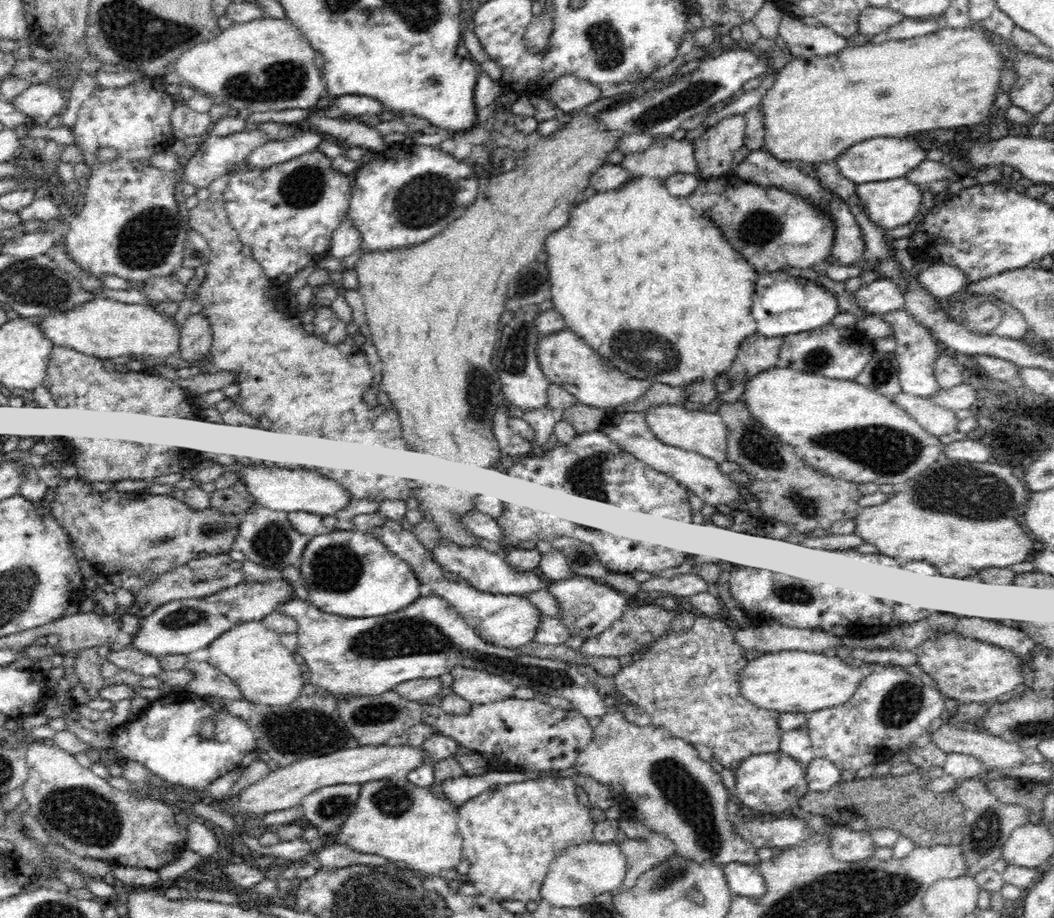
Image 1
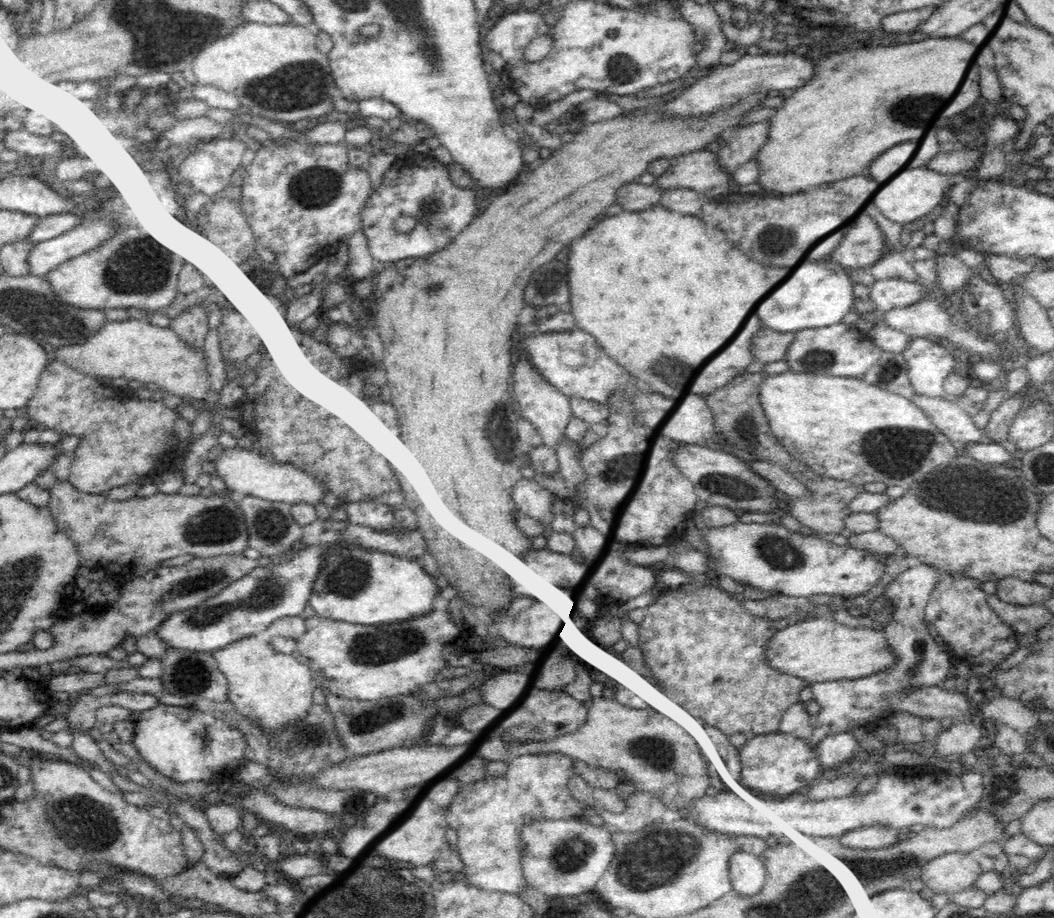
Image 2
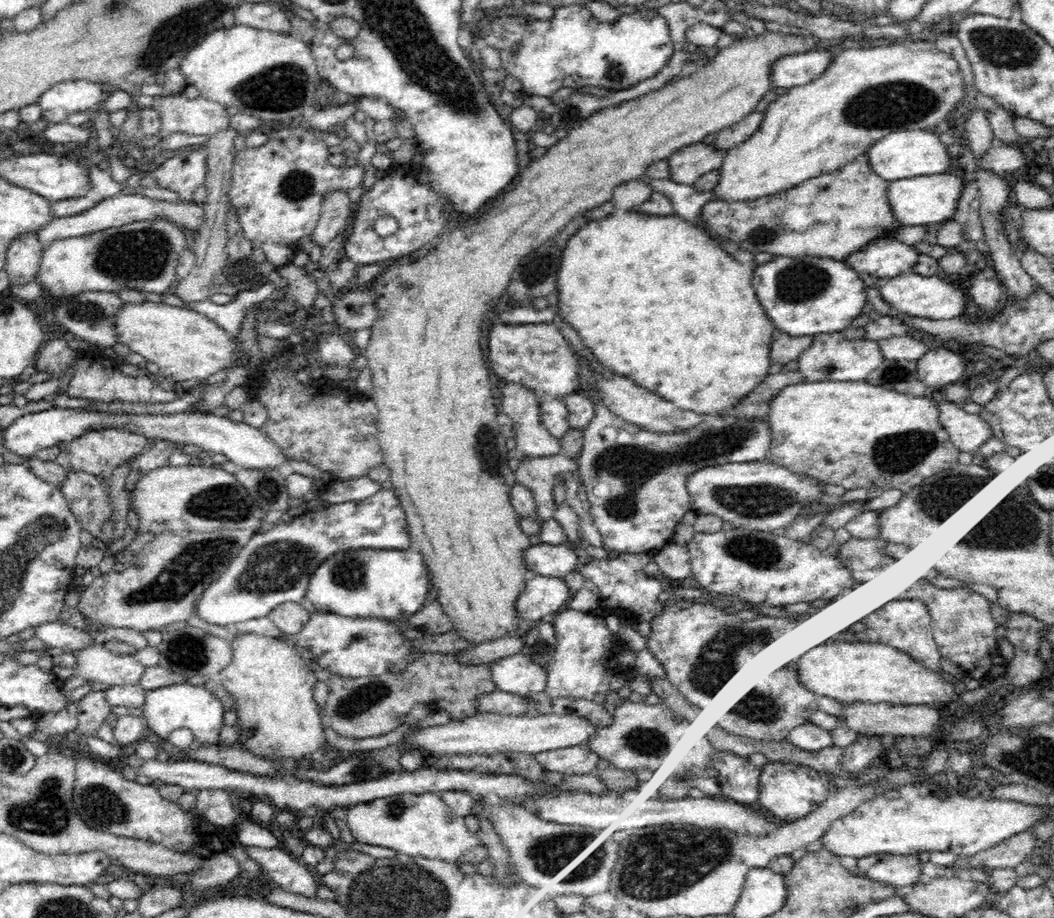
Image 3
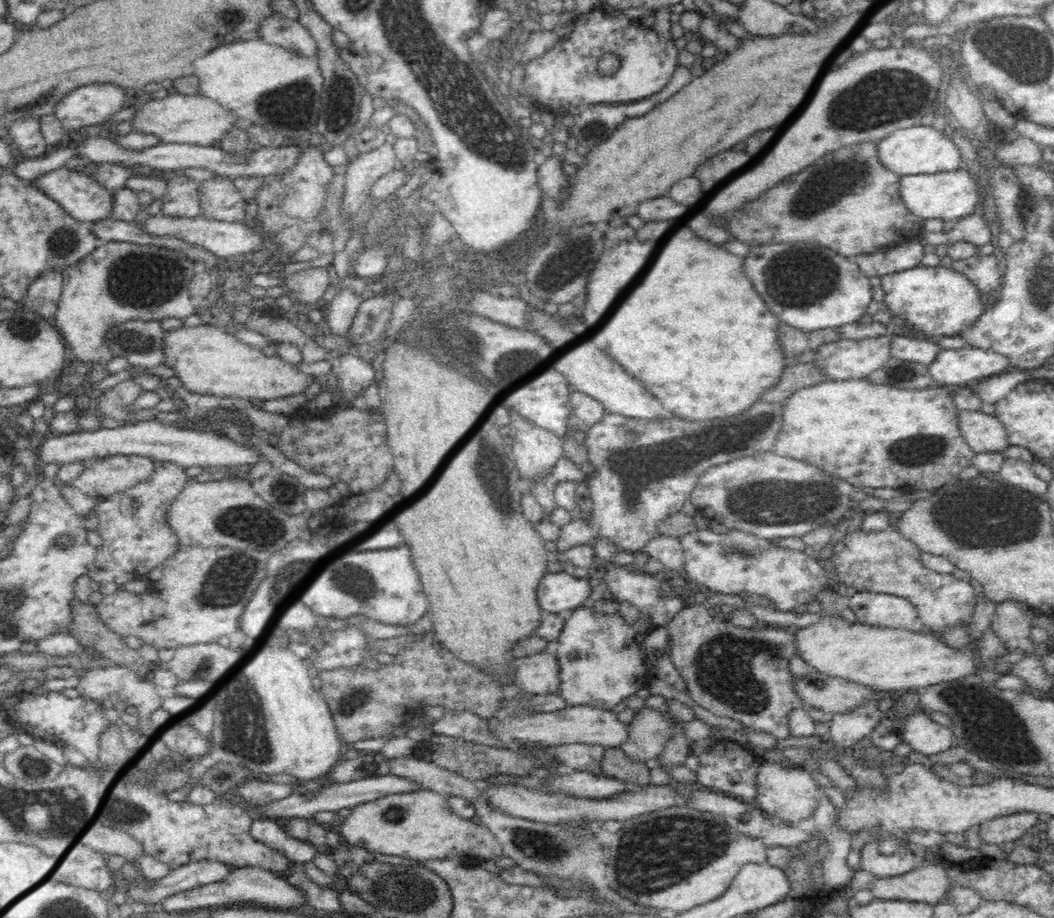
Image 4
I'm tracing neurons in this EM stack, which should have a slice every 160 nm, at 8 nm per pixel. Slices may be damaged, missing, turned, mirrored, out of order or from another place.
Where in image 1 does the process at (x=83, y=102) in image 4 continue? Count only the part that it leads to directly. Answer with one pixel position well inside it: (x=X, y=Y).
(x=40, y=103)

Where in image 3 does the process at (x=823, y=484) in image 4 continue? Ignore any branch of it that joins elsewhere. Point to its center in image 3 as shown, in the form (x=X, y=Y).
(x=756, y=496)

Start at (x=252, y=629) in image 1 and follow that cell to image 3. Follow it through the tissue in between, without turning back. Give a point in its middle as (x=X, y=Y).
(x=273, y=685)

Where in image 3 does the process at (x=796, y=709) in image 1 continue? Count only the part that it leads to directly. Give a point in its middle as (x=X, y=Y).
(x=874, y=673)

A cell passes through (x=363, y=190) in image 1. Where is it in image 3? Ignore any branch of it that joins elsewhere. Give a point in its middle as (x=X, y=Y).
(x=419, y=211)

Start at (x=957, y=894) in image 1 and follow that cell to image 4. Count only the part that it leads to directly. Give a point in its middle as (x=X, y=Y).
(x=926, y=883)

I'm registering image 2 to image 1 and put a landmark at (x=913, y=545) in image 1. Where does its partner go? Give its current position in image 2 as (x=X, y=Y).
(x=916, y=545)

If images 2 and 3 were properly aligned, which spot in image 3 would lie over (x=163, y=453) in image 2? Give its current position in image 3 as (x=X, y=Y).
(x=160, y=427)

